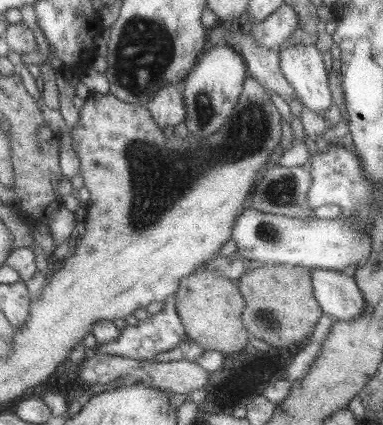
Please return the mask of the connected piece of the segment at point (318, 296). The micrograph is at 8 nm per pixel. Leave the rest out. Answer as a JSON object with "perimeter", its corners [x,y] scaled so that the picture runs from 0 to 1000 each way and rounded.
{"perimeter":[[[812,631],[807,649],[822,708],[838,736],[909,755],[953,736],[953,711],[911,640]]]}

